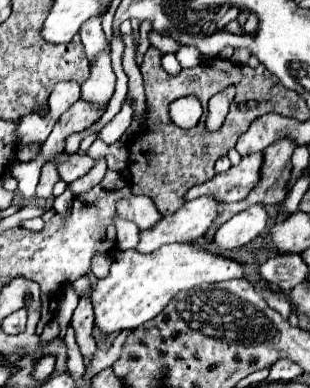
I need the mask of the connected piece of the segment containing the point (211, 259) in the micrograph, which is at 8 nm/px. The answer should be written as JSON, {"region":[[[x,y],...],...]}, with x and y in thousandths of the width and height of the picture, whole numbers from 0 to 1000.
{"region":[[[619,626],[523,631],[484,657],[432,652],[432,642],[368,642],[355,647],[361,683],[335,719],[316,719],[294,755],[303,789],[303,838],[335,858],[387,858],[452,843],[529,796],[529,786],[594,745],[619,745],[652,729],[710,729],[755,714],[781,714],[787,693],[748,668],[723,668],[665,652],[652,637]]]}

